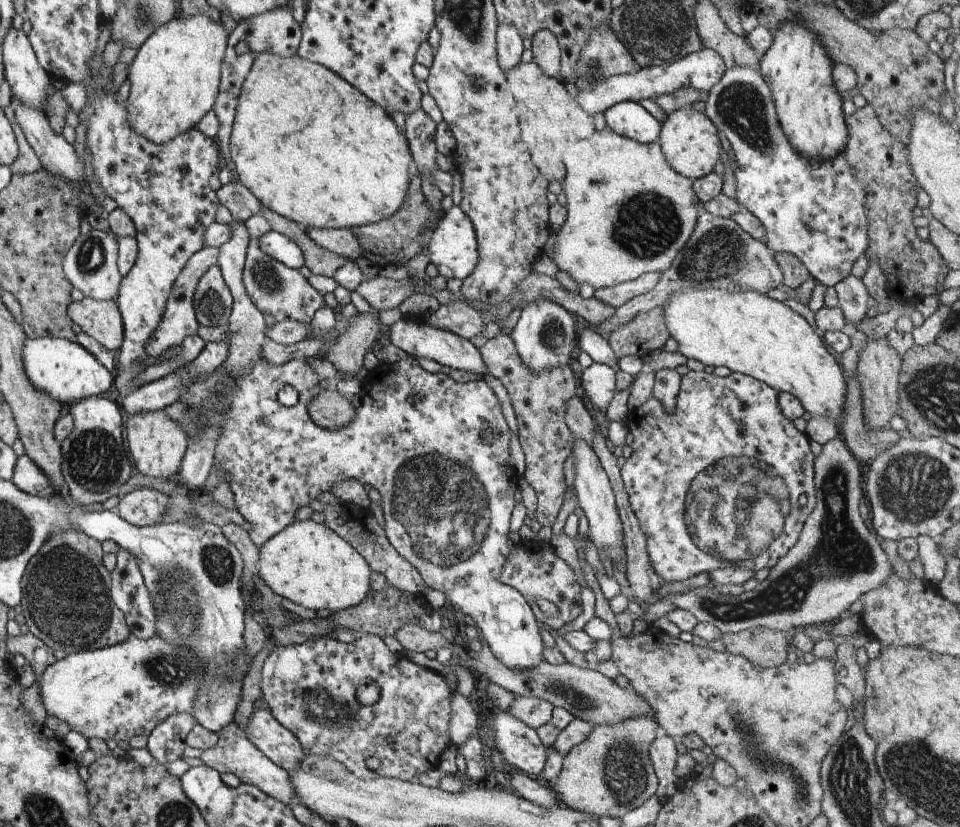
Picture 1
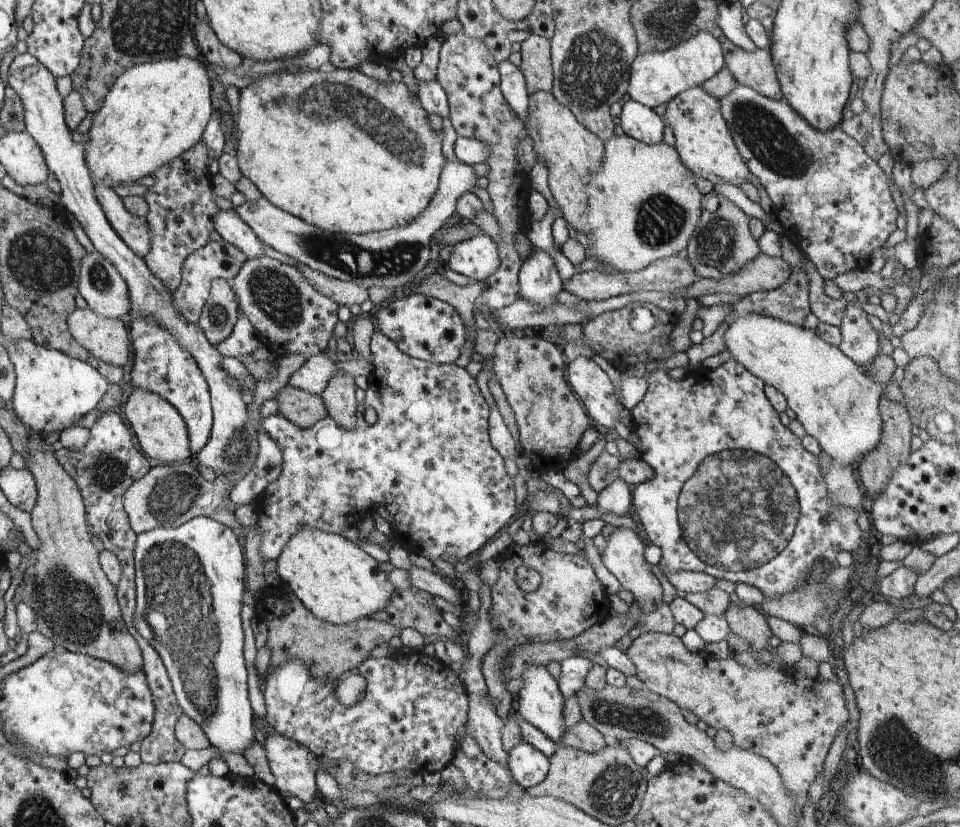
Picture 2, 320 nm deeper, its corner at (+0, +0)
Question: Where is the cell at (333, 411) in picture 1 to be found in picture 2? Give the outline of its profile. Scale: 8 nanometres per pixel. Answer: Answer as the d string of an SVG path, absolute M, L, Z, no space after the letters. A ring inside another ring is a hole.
M290 384L282 387L275 396L278 414L286 417L297 427L308 429L328 416L321 395L315 395Z

